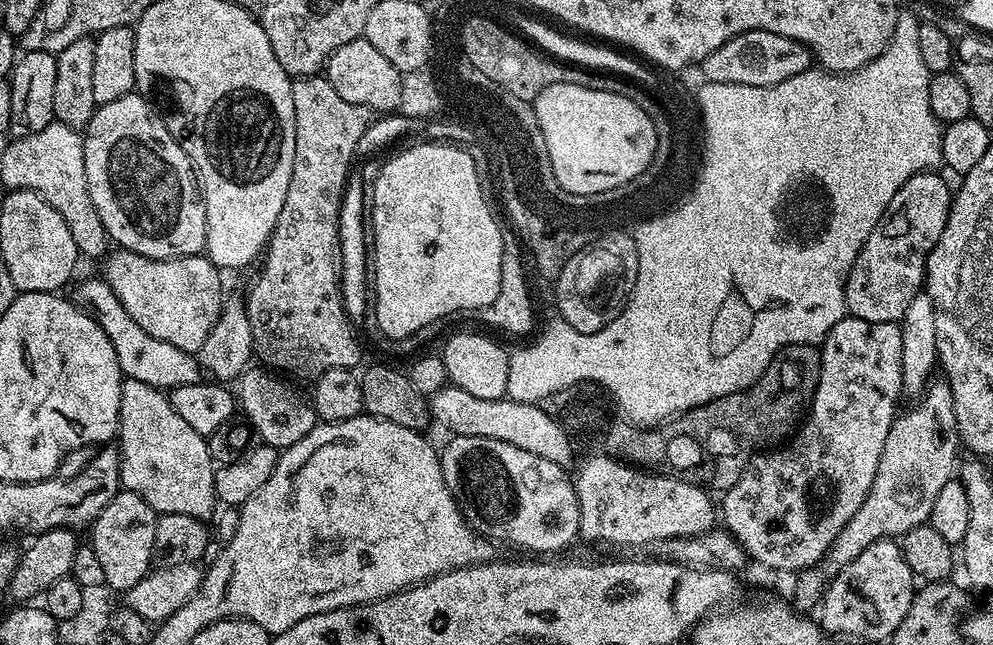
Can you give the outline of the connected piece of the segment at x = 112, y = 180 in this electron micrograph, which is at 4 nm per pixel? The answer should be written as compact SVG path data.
M129 94L99 105L83 133L90 202L94 202L94 210L98 210L98 218L102 218L102 226L113 245L155 260L179 260L181 256L201 255L205 251L206 210L198 173L185 145L172 137L163 118L136 95Z

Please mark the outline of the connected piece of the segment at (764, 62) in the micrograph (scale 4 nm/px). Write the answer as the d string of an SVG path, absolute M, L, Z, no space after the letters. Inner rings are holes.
M750 30L730 38L718 50L714 50L702 62L703 79L708 82L730 82L738 86L778 86L778 82L786 82L786 78L794 78L798 74L809 71L814 64L814 53L804 45L803 40L786 38L782 34L774 34L770 30Z

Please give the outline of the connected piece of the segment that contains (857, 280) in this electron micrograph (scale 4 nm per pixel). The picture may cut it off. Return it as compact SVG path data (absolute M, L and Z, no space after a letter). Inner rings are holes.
M921 170L915 172L911 178L903 184L898 190L898 194L894 194L894 198L890 198L890 206L882 214L882 218L878 222L878 226L874 226L874 230L870 234L870 238L866 238L866 242L862 246L862 250L858 254L858 258L854 262L854 266L848 272L848 280L844 283L844 297L848 303L848 312L851 315L862 318L866 322L886 322L887 324L895 324L903 320L906 310L910 306L910 302L925 287L926 269L928 266L928 255L934 250L934 246L938 242L938 238L942 234L942 230L948 221L948 211L952 209L953 189L948 189L948 184L936 172L928 172L929 170Z

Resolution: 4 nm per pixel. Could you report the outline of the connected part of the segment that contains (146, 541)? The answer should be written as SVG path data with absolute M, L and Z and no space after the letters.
M120 490L120 493L103 508L104 505L99 509L100 521L96 524L97 532L90 540L90 547L94 554L98 554L98 562L102 562L104 584L117 588L120 594L124 594L138 581L143 580L153 567L156 547L154 530L158 514L141 496L127 490Z

